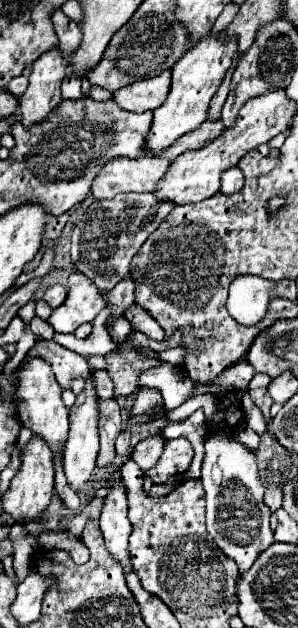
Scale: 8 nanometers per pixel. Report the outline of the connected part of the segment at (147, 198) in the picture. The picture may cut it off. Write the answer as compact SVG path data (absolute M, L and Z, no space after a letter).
M119 193L109 201L95 201L71 233L71 259L75 269L91 277L99 291L113 289L129 273L133 255L173 207L173 201L163 201L155 193Z

